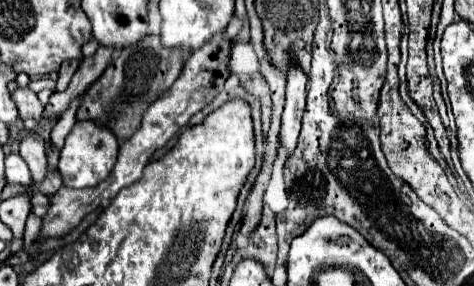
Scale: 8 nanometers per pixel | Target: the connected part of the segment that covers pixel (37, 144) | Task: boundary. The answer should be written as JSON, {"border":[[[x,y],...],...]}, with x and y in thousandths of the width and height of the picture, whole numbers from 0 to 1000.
{"border":[[[65,462],[40,507],[40,538],[61,580],[70,647],[84,643],[97,608],[99,545],[95,531],[95,490]]]}

